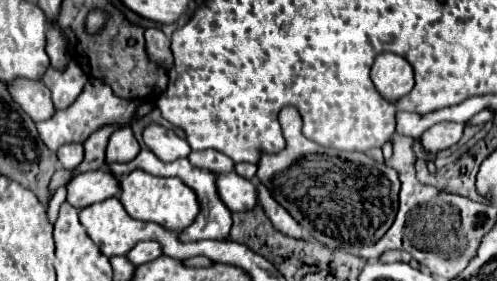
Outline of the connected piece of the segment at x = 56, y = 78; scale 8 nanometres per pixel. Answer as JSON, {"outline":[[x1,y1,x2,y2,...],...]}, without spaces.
{"outline":[[69,65,63,73,59,73,59,71,49,67,49,71,43,77,43,83,49,87,55,107,57,109,65,109,83,91,83,85,87,83,87,79,89,77,83,75,77,65]]}

